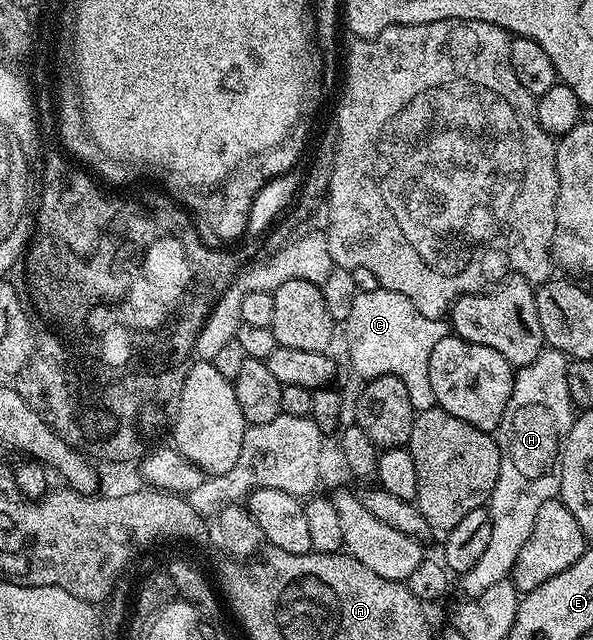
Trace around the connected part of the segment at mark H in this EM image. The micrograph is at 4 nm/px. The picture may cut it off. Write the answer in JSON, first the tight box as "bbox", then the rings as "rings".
{"bbox":[460,348,574,598],"rings":[[[543,348],[527,365],[515,370],[512,394],[500,426],[494,430],[496,446],[500,448],[498,483],[489,497],[490,543],[482,551],[478,563],[460,578],[465,598],[477,597],[499,581],[511,578],[518,551],[534,531],[534,519],[542,503],[553,500],[560,491],[560,449],[574,420],[574,406],[568,386],[569,358],[556,349]]]}

